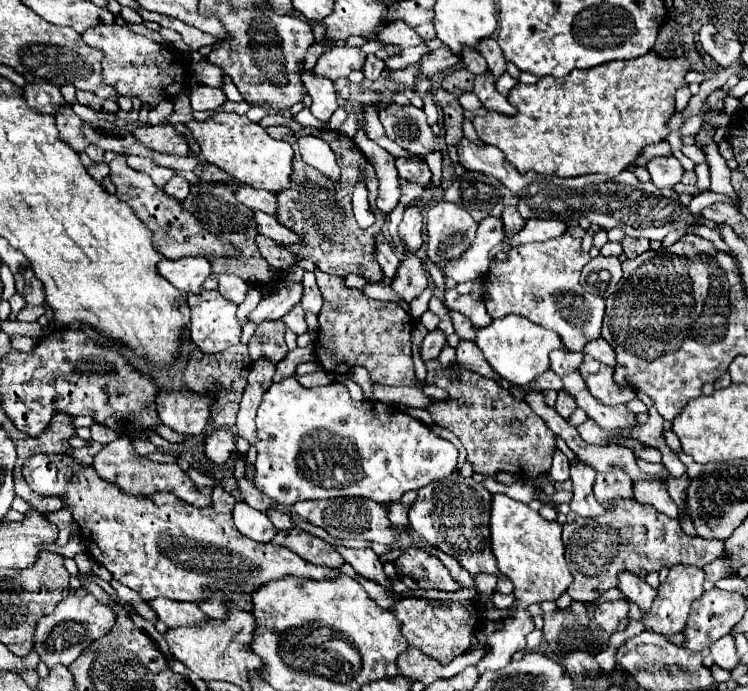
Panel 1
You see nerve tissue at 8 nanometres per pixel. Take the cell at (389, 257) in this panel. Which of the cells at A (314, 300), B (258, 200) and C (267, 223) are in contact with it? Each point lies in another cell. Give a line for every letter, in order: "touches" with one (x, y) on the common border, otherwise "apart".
A: apart
B: apart
C: apart

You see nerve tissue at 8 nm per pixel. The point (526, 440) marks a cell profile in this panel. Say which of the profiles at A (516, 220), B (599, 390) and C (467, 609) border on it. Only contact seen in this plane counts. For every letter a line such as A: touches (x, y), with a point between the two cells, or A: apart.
A: apart
B: apart
C: apart

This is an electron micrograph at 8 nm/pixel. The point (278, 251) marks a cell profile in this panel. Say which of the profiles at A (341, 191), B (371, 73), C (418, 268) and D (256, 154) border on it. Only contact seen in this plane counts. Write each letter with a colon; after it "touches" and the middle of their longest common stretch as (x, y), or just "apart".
A: touches (291, 252)
B: apart
C: apart
D: apart

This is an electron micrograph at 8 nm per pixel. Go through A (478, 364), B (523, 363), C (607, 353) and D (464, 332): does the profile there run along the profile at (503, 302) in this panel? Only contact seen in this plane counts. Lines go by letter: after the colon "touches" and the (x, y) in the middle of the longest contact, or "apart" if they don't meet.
A: apart
B: touches (534, 324)
C: touches (589, 342)
D: apart

